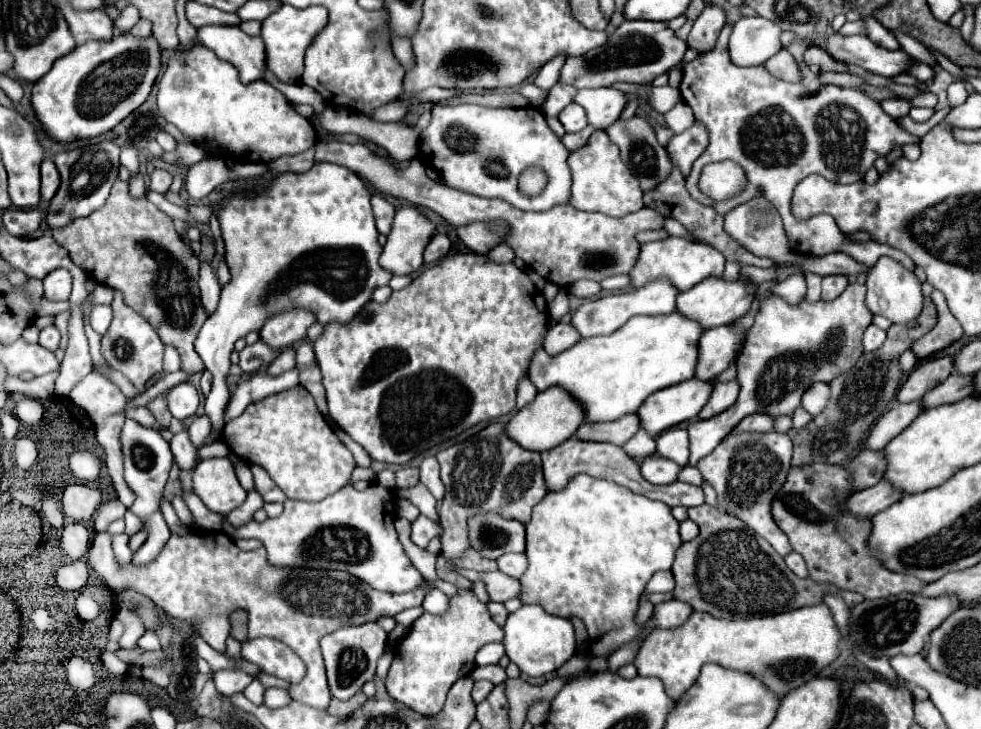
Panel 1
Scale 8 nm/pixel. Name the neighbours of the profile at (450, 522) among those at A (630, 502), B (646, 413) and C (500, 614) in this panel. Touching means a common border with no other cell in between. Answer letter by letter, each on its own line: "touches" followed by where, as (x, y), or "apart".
A: touches (533, 507)
B: apart
C: apart

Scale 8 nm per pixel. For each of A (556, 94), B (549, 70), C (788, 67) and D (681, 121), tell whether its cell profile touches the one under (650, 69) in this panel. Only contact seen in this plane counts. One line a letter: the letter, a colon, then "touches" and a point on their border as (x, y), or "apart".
A: touches (569, 85)
B: touches (560, 69)
C: apart
D: apart

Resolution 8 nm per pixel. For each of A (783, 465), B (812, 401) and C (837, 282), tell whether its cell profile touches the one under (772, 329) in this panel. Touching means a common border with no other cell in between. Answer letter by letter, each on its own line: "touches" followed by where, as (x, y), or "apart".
A: touches (713, 450)
B: touches (809, 386)
C: touches (837, 296)

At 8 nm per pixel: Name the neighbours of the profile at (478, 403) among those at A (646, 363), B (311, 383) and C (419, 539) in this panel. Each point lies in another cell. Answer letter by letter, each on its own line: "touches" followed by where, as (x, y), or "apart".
A: touches (531, 358)
B: touches (324, 392)
C: apart

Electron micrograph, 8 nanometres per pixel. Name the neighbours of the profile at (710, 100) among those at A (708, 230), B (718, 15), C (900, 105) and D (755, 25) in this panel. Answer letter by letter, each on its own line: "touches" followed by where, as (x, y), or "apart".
A: touches (698, 201)
B: touches (715, 42)
C: touches (885, 112)
D: touches (730, 55)

